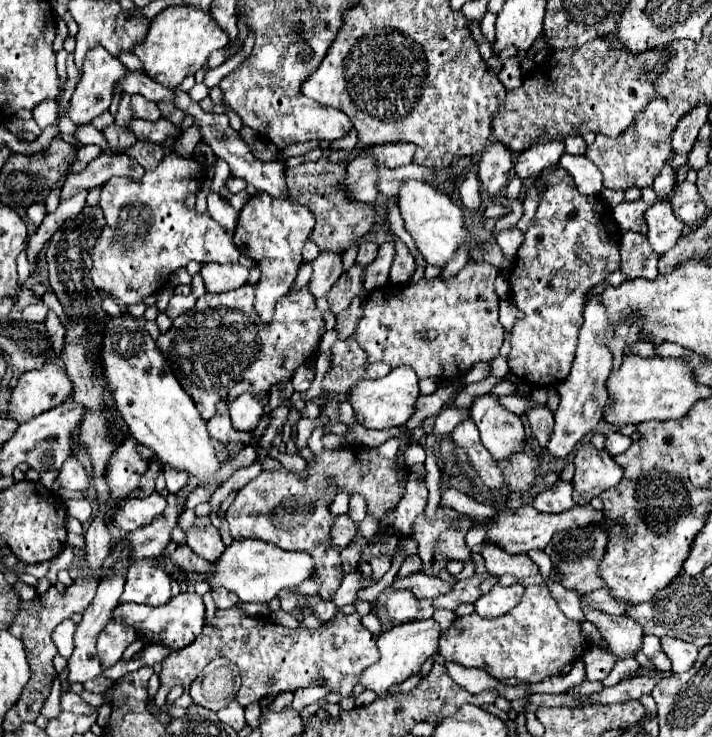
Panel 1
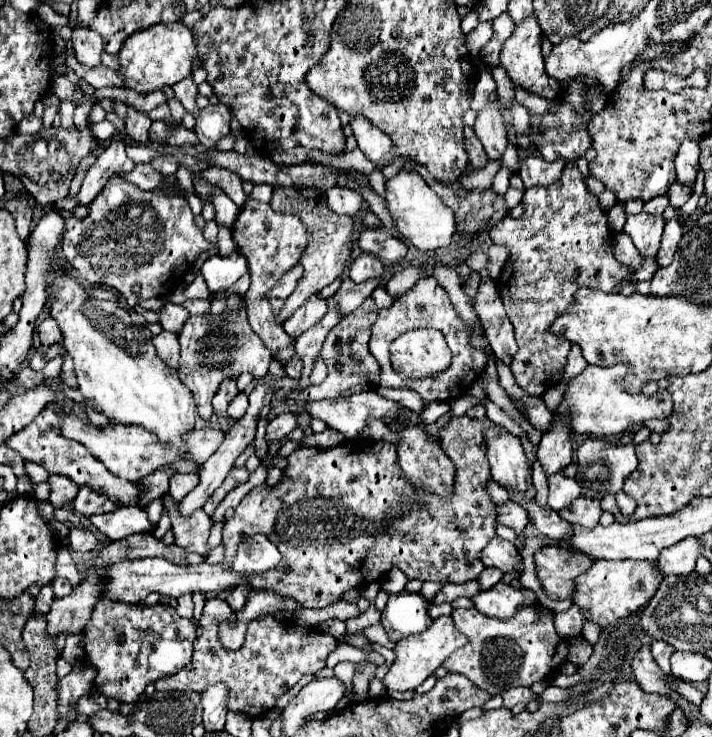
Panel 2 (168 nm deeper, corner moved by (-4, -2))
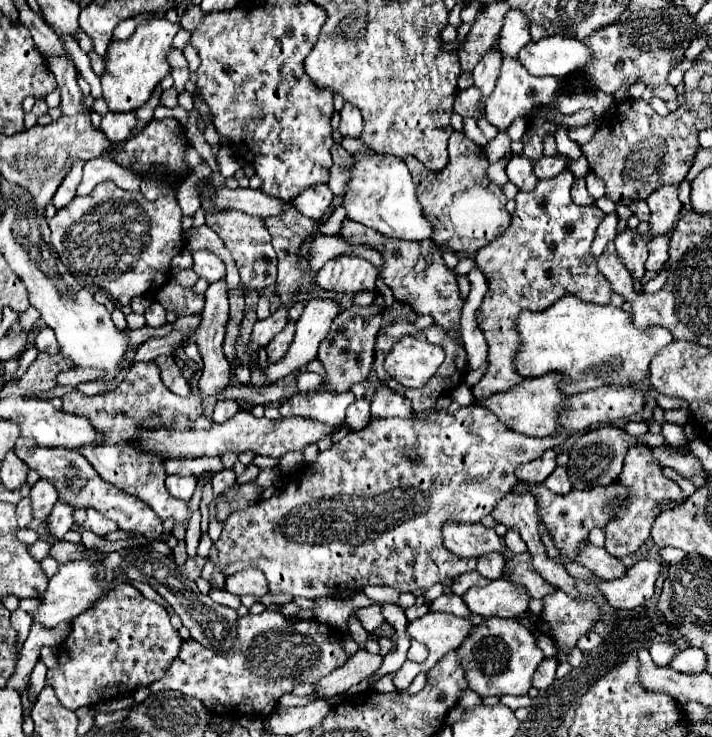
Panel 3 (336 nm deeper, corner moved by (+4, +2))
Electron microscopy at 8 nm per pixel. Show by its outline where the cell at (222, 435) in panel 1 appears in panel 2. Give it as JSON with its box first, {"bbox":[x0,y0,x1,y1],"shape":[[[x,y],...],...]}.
{"bbox":[212,380,238,416],"shape":[[[224,380],[224,382],[220,384],[220,390],[216,392],[216,396],[214,396],[214,400],[212,400],[214,412],[216,412],[218,416],[224,416],[226,410],[228,410],[228,404],[236,398],[236,394],[238,394],[238,390],[236,390],[234,380]]]}

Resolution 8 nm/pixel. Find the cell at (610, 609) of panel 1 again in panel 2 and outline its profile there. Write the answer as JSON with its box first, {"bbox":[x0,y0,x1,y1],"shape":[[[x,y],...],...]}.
{"bbox":[554,604,584,640],"shape":[[[572,604],[566,612],[556,612],[554,614],[554,628],[556,632],[570,640],[570,638],[576,638],[580,636],[580,626],[584,624],[584,612],[582,608],[576,608],[576,604]]]}

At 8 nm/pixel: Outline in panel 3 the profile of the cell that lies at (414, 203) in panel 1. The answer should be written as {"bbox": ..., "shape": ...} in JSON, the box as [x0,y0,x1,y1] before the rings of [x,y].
{"bbox":[342,154,432,240],"shape":[[[354,154],[354,164],[350,170],[348,192],[342,198],[342,206],[346,208],[346,216],[354,222],[370,226],[388,238],[402,240],[426,240],[432,234],[430,222],[422,216],[422,206],[416,198],[416,186],[410,178],[410,172],[402,158],[392,154]]]}

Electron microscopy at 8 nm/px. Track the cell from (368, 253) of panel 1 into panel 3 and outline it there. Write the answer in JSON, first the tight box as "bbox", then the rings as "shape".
{"bbox":[316,256,378,292],"shape":[[[338,256],[328,260],[316,274],[316,286],[330,292],[376,292],[376,278],[378,270],[368,260],[358,256]]]}

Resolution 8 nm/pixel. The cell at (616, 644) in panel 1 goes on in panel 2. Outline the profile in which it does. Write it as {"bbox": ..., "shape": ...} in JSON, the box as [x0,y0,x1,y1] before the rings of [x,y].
{"bbox":[632,646,672,694],"shape":[[[644,646],[644,648],[640,648],[640,652],[636,652],[636,656],[632,660],[632,670],[644,692],[656,692],[656,694],[672,692],[672,686],[668,686],[664,682],[666,676],[660,672],[658,664],[652,658],[650,646]]]}

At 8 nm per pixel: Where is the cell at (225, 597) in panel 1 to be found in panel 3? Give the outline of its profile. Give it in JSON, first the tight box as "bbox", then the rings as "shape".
{"bbox":[226,568,268,596],"shape":[[[248,568],[244,572],[236,572],[236,574],[228,576],[226,590],[236,596],[246,596],[246,594],[264,596],[264,594],[268,594],[268,582],[260,570]]]}

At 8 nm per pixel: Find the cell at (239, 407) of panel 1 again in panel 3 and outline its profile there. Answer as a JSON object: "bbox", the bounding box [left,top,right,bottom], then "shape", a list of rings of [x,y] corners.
{"bbox":[212,400,240,424],"shape":[[[218,400],[216,408],[214,408],[214,414],[212,414],[212,420],[216,424],[222,424],[224,420],[230,420],[238,410],[240,410],[238,402],[234,402],[234,400]]]}

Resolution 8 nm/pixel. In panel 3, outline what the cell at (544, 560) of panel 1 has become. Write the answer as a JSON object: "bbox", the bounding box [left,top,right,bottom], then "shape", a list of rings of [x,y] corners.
{"bbox":[578,632,602,652],"shape":[[[588,632],[588,634],[584,634],[584,636],[578,640],[578,648],[580,648],[582,652],[588,652],[588,650],[594,650],[596,646],[600,646],[600,642],[602,642],[602,638],[600,638],[596,632]]]}

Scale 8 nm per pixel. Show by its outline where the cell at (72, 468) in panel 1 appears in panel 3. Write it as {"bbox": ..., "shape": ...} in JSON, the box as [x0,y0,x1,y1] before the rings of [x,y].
{"bbox":[30,480,58,520],"shape":[[[38,480],[36,486],[32,486],[30,490],[30,500],[32,500],[32,516],[38,520],[48,520],[52,506],[58,500],[58,494],[48,480]]]}

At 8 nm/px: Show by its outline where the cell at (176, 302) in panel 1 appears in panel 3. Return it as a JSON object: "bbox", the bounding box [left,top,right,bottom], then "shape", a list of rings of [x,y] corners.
{"bbox":[144,302,166,328],"shape":[[[152,302],[150,308],[144,312],[144,318],[146,318],[146,326],[160,328],[166,324],[166,310],[162,308],[160,302]]]}

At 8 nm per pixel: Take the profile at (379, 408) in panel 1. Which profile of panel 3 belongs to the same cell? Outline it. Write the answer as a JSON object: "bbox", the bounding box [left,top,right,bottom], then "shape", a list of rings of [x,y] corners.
{"bbox":[278,392,354,424],"shape":[[[314,392],[314,394],[294,394],[286,398],[278,412],[308,412],[308,414],[280,414],[280,416],[302,416],[316,422],[326,424],[342,424],[346,416],[346,408],[354,402],[352,392],[332,394],[332,392]]]}

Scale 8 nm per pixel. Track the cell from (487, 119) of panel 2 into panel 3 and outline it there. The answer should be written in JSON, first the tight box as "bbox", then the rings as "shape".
{"bbox":[472,46,504,100],"shape":[[[494,46],[492,50],[488,50],[488,52],[480,58],[480,62],[476,64],[476,68],[474,68],[474,72],[472,72],[472,76],[474,76],[474,86],[482,90],[484,100],[486,100],[486,98],[492,94],[492,90],[494,90],[494,82],[496,82],[496,78],[498,78],[498,74],[500,74],[500,60],[502,60],[502,58],[504,58],[504,54]]]}

